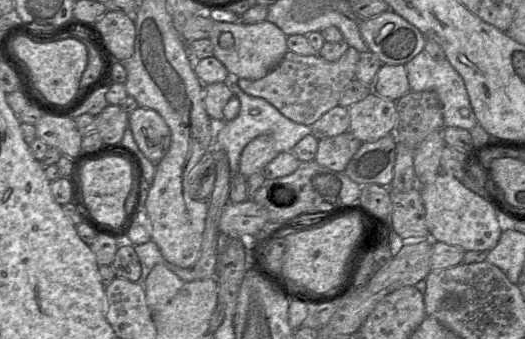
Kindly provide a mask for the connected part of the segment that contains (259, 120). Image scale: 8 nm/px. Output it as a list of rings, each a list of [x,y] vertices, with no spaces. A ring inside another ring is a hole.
[[[229,73],[224,82],[228,89],[232,91],[240,101],[240,111],[238,116],[226,122],[215,135],[213,141],[212,153],[221,150],[225,153],[231,174],[239,172],[239,162],[243,149],[254,138],[260,135],[272,135],[276,142],[276,149],[279,153],[292,151],[294,146],[302,140],[305,136],[312,133],[311,126],[296,123],[285,117],[277,108],[265,99],[253,97],[246,94],[238,85],[238,78],[236,75]]]

